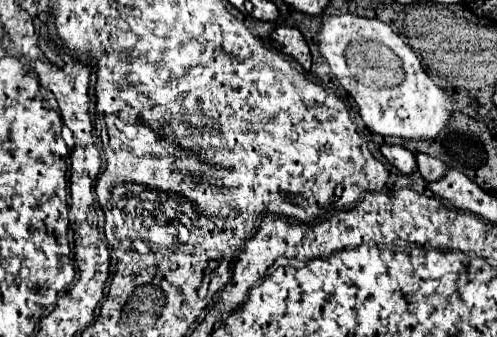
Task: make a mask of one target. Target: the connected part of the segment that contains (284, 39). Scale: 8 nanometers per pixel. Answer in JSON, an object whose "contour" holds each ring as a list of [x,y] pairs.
{"contour":[[[277,26],[271,32],[271,40],[275,42],[275,46],[287,54],[293,56],[305,70],[311,68],[311,54],[309,54],[309,46],[305,42],[305,38],[301,36],[301,32],[293,26]]]}

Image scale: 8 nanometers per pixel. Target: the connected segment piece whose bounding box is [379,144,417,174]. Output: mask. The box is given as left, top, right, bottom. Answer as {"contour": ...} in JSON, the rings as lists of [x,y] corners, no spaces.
{"contour":[[[383,144],[381,148],[381,154],[399,170],[399,172],[403,172],[403,174],[409,174],[409,172],[413,172],[413,170],[417,170],[417,162],[415,162],[415,156],[407,150],[407,148],[403,148],[403,146],[387,146],[387,144]]]}

